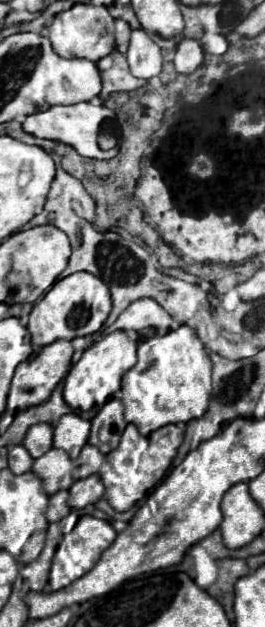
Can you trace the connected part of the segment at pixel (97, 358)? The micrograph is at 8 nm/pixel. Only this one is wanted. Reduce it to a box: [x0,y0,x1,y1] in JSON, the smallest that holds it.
[64,331,136,411]

